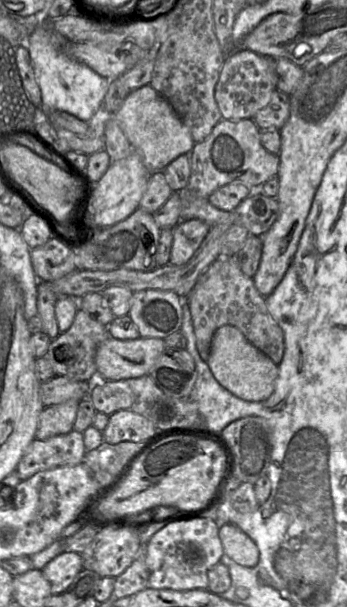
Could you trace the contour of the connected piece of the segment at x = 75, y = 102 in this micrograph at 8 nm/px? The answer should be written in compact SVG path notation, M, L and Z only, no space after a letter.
M37 25L33 28L26 42L21 44L28 50L32 61L35 78L41 91L41 105L43 111L59 110L69 113L83 121L89 120L88 124L95 134L104 135L104 127L107 120L114 113L108 113L102 108L102 100L108 90L109 80L100 76L87 65L71 58L63 49L63 44L67 42L51 28L44 25Z

